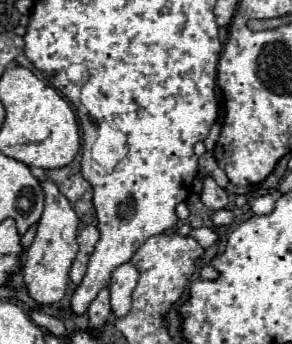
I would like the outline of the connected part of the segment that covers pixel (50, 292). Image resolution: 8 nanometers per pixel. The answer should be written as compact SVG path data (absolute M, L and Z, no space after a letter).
M42 180L42 190L44 190L44 212L38 222L36 238L32 246L26 250L26 262L24 262L24 284L28 294L38 302L38 304L54 304L58 302L68 286L68 272L70 264L78 252L78 216L68 202L68 198L52 184L52 180Z

